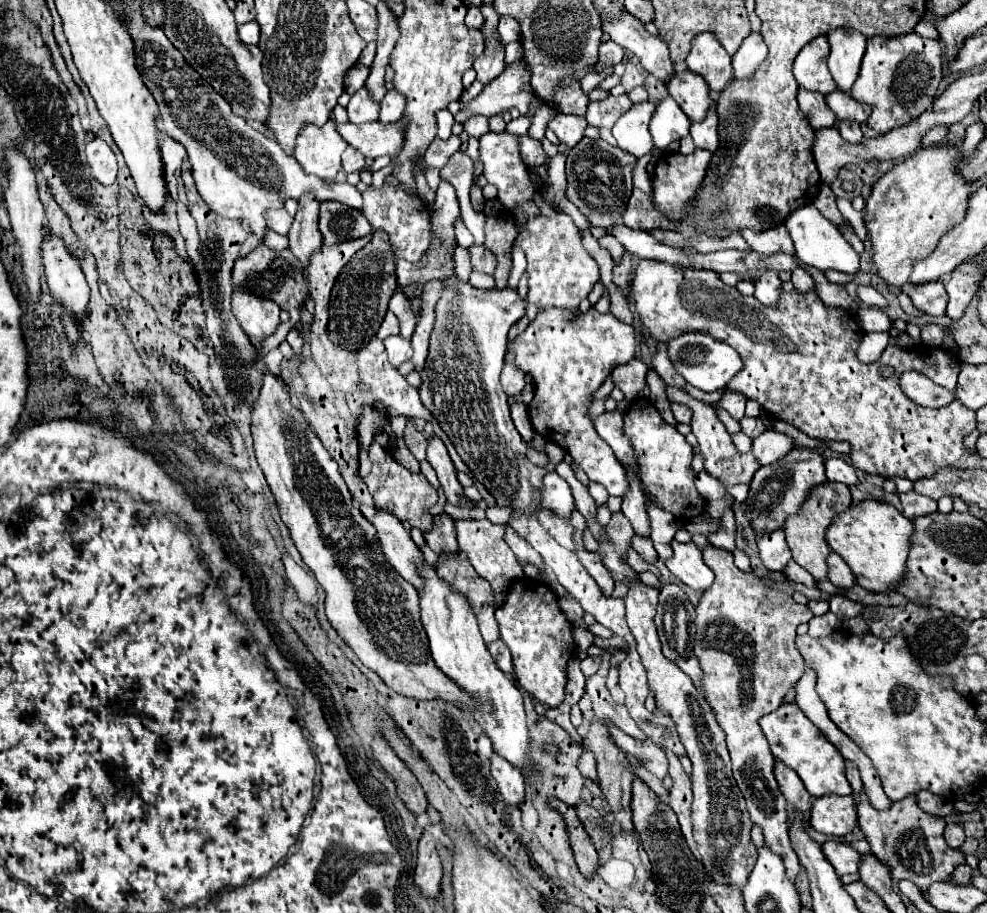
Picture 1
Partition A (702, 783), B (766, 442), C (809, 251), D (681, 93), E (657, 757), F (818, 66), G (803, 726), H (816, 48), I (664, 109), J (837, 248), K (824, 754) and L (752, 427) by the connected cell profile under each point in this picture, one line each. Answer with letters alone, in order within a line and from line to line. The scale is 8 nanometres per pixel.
A
B
C J
D
E
F H
G K
I
L

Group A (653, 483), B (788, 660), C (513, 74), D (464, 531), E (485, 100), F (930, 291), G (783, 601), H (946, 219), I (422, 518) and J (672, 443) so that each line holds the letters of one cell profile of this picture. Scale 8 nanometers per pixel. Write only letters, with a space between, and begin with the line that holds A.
A J
B G
C E
D
F
H
I

